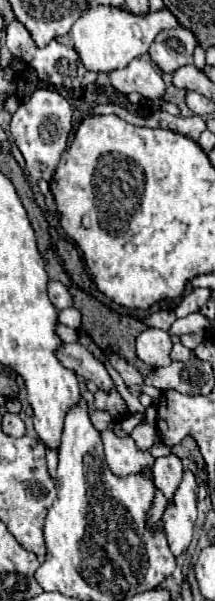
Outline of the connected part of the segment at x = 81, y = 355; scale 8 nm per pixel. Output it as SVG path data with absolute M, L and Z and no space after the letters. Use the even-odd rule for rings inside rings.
M80 343L62 345L62 349L58 351L58 359L64 367L70 367L72 371L76 371L76 375L82 375L88 381L94 381L98 389L104 389L106 393L112 393L116 389L106 367Z

